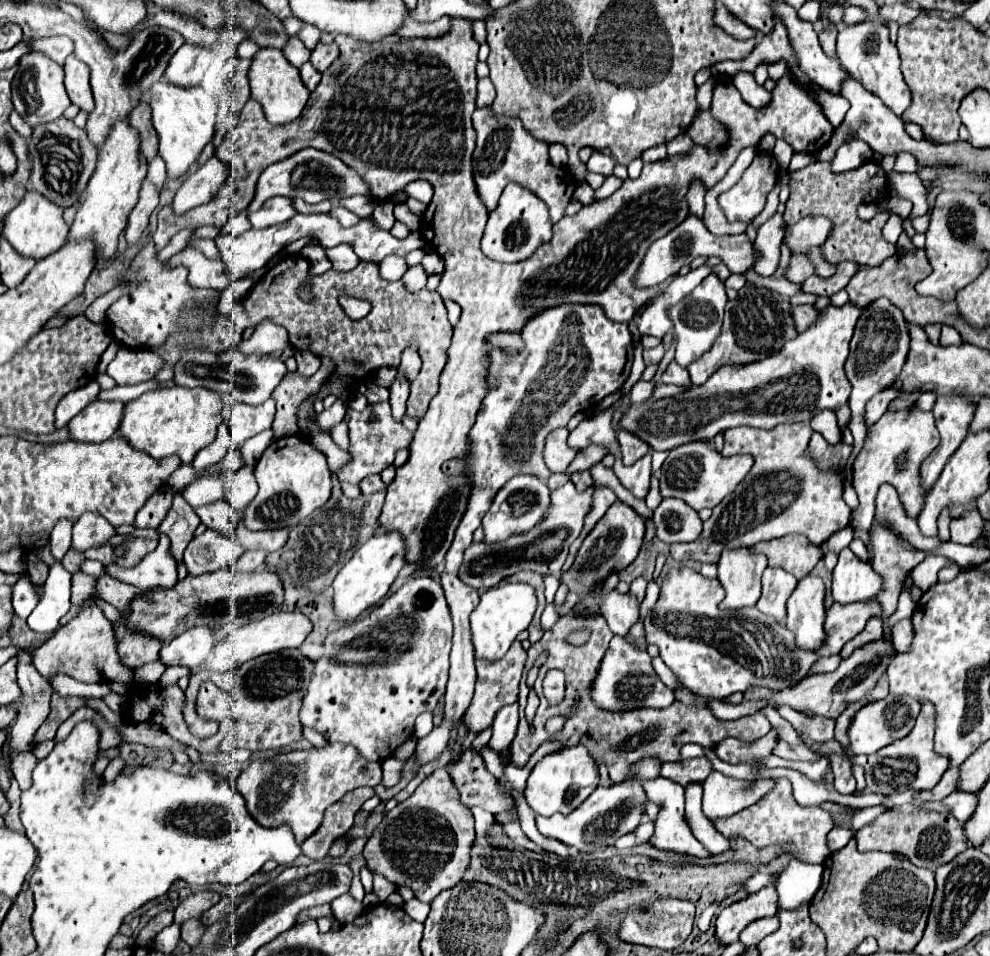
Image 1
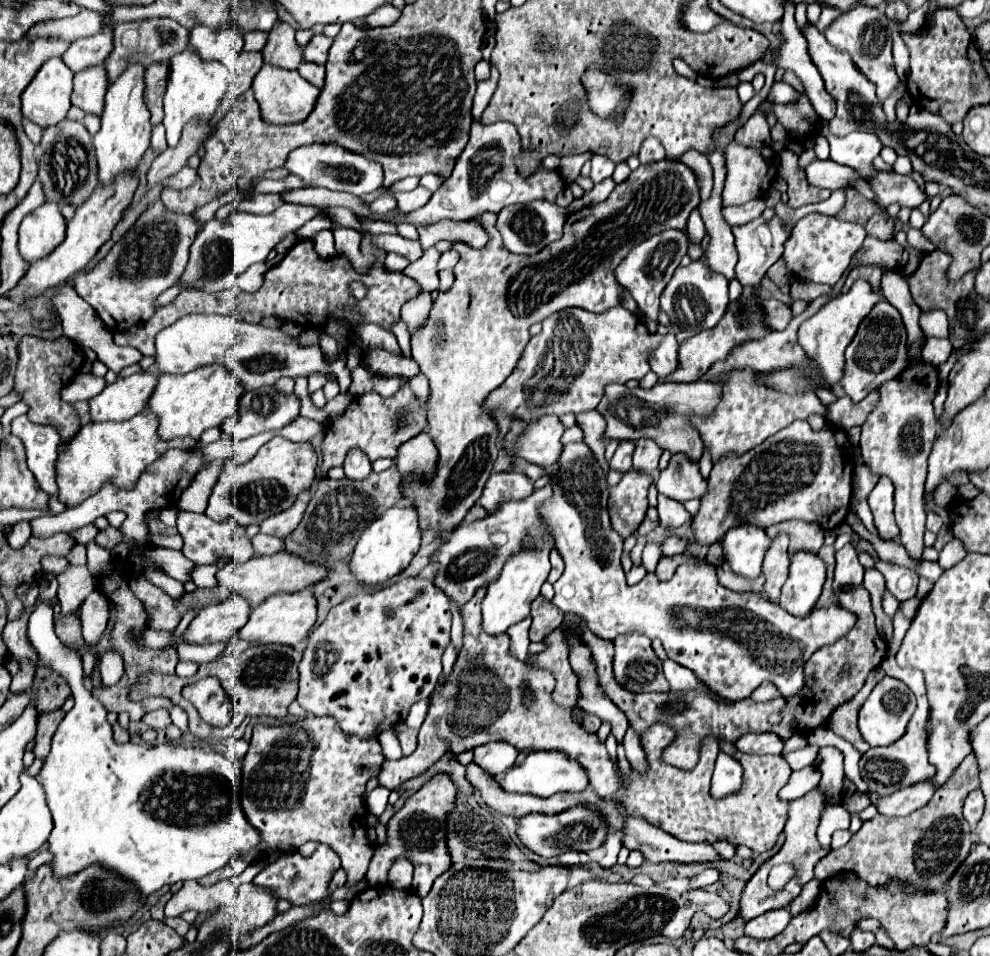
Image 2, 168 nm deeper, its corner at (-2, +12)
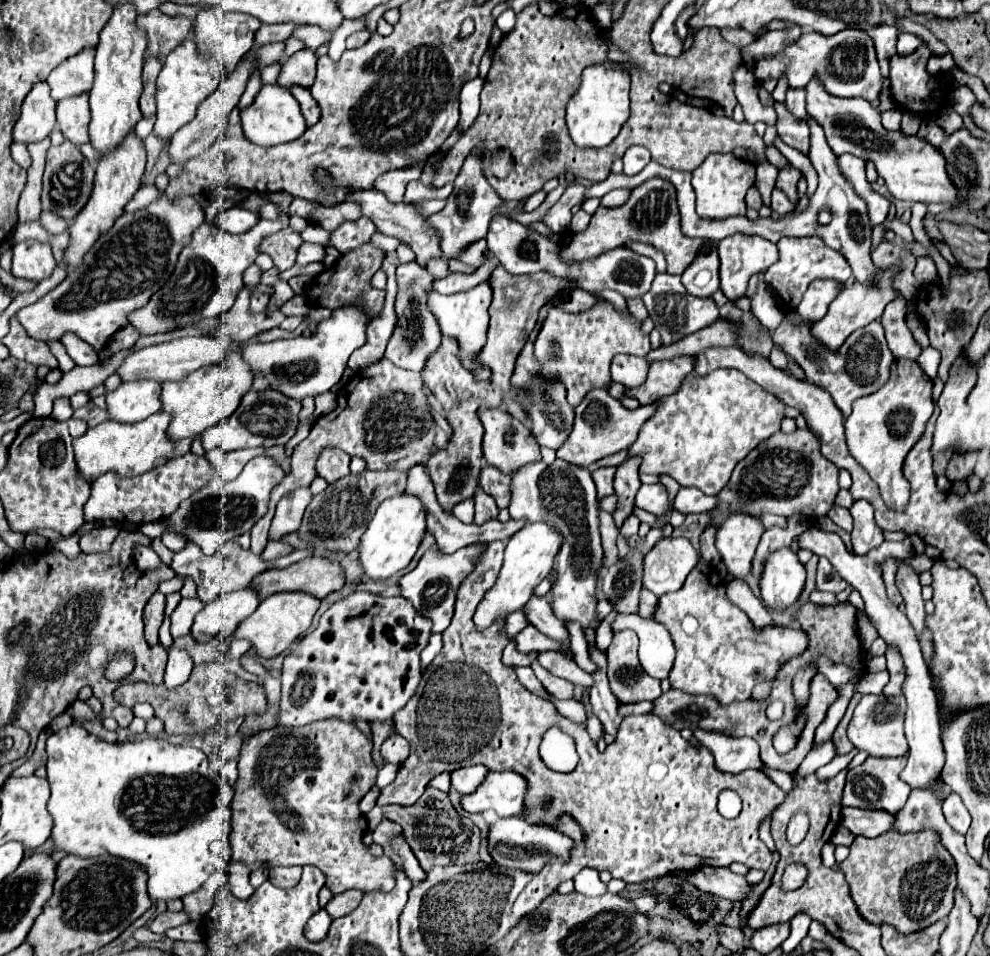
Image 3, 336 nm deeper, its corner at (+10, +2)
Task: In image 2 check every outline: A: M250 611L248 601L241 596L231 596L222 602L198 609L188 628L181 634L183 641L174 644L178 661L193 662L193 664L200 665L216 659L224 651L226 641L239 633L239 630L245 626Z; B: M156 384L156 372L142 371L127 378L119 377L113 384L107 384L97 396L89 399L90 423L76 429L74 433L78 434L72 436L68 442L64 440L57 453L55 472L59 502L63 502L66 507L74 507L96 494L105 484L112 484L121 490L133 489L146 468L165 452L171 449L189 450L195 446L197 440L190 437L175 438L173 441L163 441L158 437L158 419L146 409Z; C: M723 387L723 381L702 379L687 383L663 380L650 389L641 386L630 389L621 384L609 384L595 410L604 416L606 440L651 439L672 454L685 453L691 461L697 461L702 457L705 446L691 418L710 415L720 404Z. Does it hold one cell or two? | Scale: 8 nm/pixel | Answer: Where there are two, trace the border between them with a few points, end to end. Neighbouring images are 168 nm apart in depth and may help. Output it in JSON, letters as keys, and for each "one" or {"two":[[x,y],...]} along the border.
{"A":{"two":[[182,641],[199,644],[225,642]]},"B":{"two":[[145,410],[140,411],[129,419],[121,421],[90,421]]},"C":"one"}

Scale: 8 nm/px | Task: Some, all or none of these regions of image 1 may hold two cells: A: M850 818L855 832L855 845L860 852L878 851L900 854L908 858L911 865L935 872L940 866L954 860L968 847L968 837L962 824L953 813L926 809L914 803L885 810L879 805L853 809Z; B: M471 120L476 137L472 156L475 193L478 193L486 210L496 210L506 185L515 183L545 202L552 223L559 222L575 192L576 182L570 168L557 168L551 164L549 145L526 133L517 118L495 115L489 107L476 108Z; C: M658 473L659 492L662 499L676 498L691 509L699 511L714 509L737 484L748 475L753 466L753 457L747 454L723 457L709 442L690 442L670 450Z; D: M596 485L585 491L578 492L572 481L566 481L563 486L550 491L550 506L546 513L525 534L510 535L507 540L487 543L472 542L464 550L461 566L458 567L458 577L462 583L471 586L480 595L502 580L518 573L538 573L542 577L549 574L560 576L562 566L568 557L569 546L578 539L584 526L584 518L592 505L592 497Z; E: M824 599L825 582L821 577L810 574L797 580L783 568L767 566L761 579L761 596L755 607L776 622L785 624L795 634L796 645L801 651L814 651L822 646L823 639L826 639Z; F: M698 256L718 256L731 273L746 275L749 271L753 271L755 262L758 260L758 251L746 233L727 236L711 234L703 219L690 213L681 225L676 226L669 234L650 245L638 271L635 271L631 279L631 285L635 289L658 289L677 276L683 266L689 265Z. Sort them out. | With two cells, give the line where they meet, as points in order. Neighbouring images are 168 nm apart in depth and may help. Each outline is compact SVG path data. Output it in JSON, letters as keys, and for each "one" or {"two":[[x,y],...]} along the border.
{"A":{"two":[[885,810],[870,821],[855,832]]},"B":"one","C":"one","D":"one","E":{"two":[[798,580],[786,601],[785,623]]},"F":"one"}

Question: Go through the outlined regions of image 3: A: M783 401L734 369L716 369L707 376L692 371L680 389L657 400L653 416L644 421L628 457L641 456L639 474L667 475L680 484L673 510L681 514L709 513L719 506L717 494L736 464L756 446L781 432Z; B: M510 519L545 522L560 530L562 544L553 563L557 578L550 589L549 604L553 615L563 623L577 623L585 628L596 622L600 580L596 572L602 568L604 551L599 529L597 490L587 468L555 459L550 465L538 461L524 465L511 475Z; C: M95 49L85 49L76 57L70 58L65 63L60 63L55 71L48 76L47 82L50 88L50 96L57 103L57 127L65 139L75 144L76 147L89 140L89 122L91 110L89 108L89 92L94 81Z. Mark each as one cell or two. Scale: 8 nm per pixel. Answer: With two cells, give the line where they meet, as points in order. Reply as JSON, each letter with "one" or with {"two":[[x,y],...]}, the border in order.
{"A":{"two":[[681,487],[693,486],[708,495],[716,497]]},"B":"one","C":{"two":[[88,93],[68,96],[57,103]]}}

